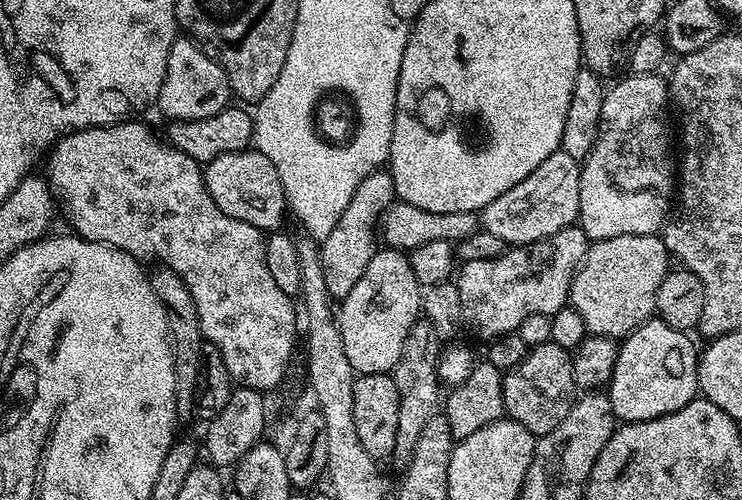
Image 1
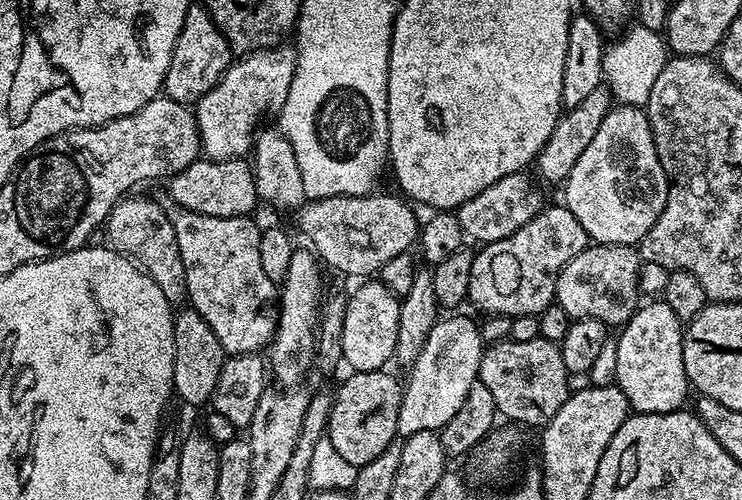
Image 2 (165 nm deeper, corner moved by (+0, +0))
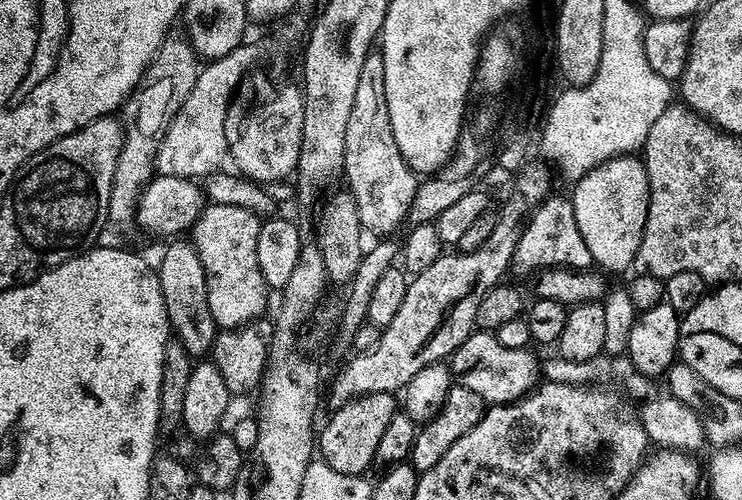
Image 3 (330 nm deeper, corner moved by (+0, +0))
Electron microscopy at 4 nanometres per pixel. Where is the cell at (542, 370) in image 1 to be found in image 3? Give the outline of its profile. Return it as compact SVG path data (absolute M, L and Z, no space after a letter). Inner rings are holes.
M473 330L458 346L458 350L450 357L451 375L466 390L474 390L478 398L482 398L485 405L512 404L515 400L520 400L537 387L542 376L542 364L532 350L519 348L510 350L510 346L502 346L498 338L491 332L483 330Z

